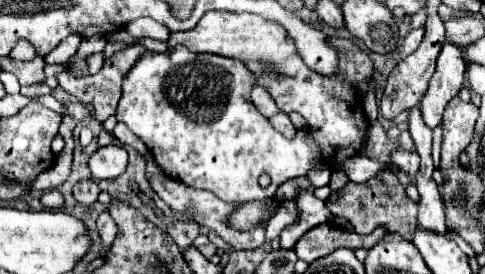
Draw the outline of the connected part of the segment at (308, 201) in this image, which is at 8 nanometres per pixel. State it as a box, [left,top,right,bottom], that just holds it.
[279,192,333,250]

